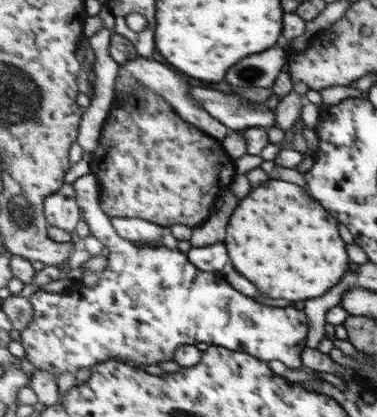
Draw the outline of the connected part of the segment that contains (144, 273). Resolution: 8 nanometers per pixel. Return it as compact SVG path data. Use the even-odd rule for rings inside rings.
M91 171L80 177L74 185L80 214L88 224L90 235L109 249L108 266L101 273L98 284L93 287L83 285L81 291L73 289L73 293L70 289L61 293L39 289L29 297L34 305L34 320L27 329L21 331L18 340L25 349L25 357L37 369L59 377L67 372L79 371L81 367L91 370L100 363L118 360L117 357L125 359L123 363L141 369L143 365L173 361L175 350L179 346L198 343L247 352L277 367L303 367L301 353L307 345L309 335L309 318L305 311L299 311L295 307L261 305L253 297L233 289L222 273L198 269L185 255L187 253L171 249L162 243L142 244L121 237L118 229L110 225L111 218L100 206L98 177Z

